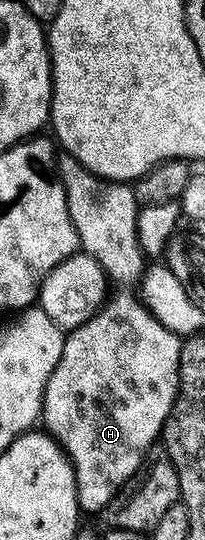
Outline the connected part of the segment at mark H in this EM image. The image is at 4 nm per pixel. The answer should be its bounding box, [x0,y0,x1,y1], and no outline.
[40,290,181,511]

